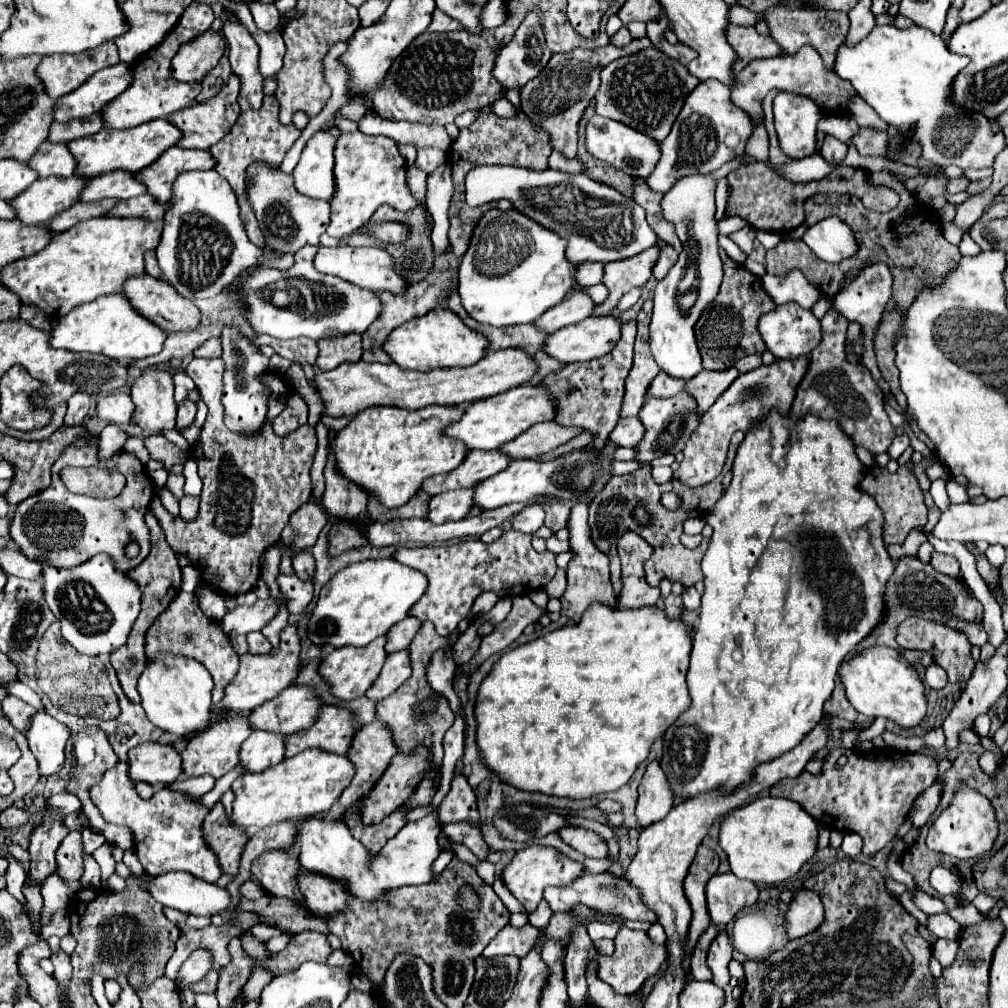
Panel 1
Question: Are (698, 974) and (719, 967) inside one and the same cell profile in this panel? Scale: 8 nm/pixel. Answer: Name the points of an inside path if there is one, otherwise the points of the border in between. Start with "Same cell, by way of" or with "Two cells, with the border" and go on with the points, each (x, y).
Two cells, with the border (712, 980), (713, 975), (707, 964), (707, 954), (719, 929)

